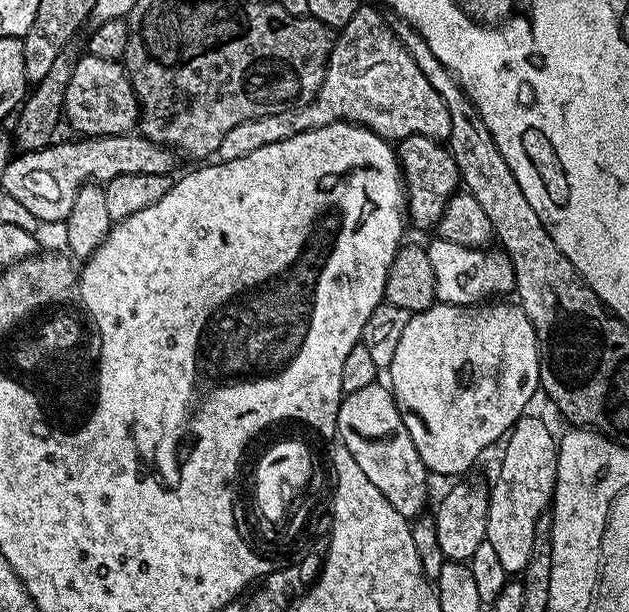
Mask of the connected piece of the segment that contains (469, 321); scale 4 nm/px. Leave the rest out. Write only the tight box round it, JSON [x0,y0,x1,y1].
[388,302,539,478]

